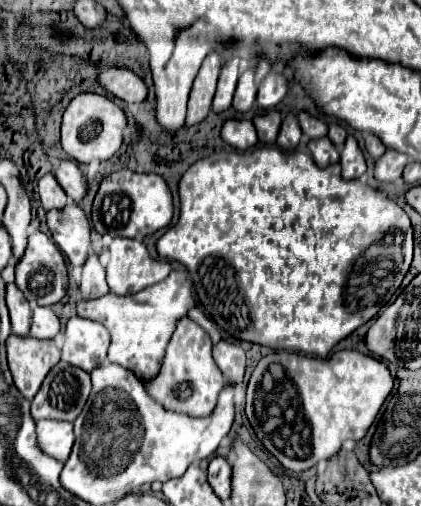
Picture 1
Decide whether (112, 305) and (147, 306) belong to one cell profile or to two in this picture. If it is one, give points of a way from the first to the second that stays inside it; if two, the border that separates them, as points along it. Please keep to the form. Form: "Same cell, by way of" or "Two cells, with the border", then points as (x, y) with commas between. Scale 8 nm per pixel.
Same cell, by way of (131, 310)

